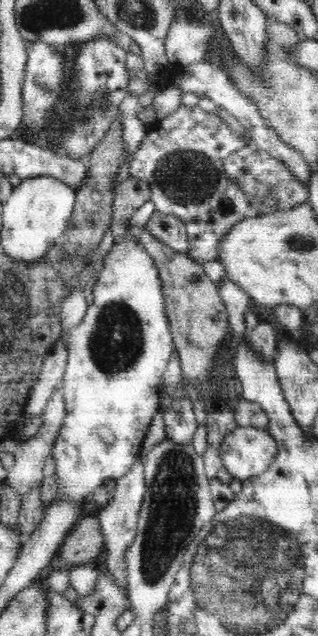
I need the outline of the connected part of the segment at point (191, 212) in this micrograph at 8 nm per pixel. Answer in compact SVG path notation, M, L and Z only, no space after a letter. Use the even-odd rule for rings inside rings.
M184 104L178 106L168 118L162 118L146 132L146 140L138 145L136 154L130 162L130 177L145 180L151 188L150 201L158 211L174 214L185 224L188 234L189 247L187 255L198 264L216 261L220 254L222 240L236 227L240 220L254 217L256 214L248 205L244 189L224 174L225 161L234 152L249 145L249 140L237 136L232 128L214 112L204 112L200 106L186 108Z

